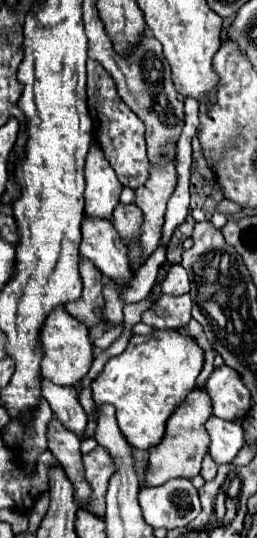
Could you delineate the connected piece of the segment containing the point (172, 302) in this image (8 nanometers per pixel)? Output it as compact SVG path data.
M162 294L156 304L146 310L142 314L142 322L152 326L152 328L162 328L162 330L170 330L170 328L186 328L190 322L190 308L192 308L192 300L190 296L166 296Z

